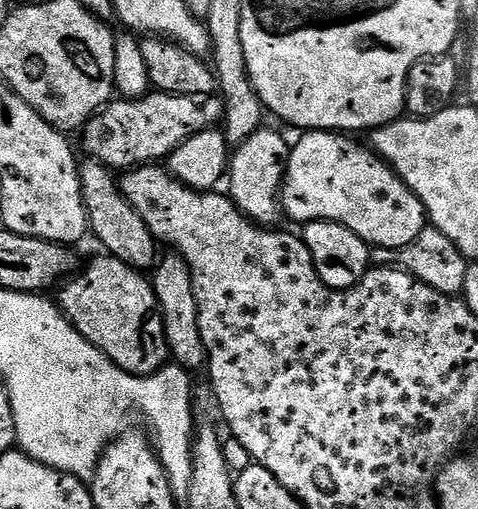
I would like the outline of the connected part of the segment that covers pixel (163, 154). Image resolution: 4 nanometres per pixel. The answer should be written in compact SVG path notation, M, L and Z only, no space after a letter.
M168 91L148 93L141 99L116 98L102 108L81 128L83 147L90 158L103 163L116 173L126 173L136 167L155 165L166 160L187 139L210 131L223 122L223 101L214 95L170 95Z

